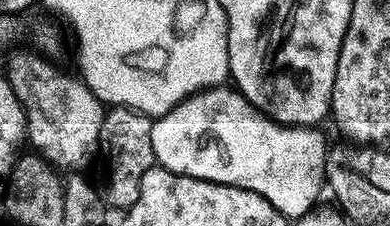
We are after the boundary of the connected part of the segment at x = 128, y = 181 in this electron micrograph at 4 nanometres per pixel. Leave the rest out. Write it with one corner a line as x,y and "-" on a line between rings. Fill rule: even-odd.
113,106
106,111
101,127
99,141
100,151
109,159
109,194
107,204
110,209
127,210
135,206
135,198
139,198
139,186
143,182
143,174
157,164
155,146
151,146
151,130
153,120
137,112
133,108

